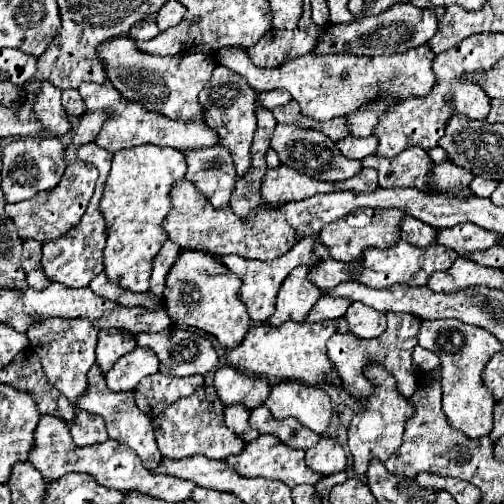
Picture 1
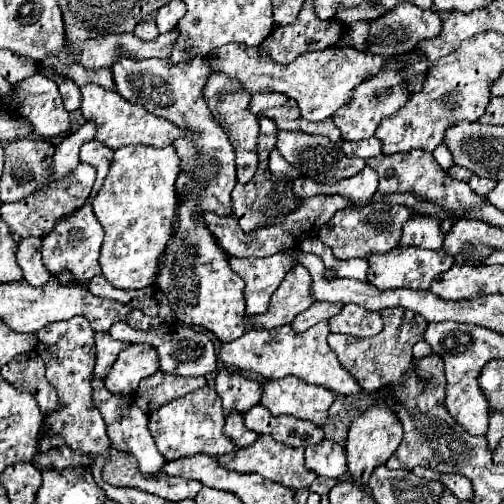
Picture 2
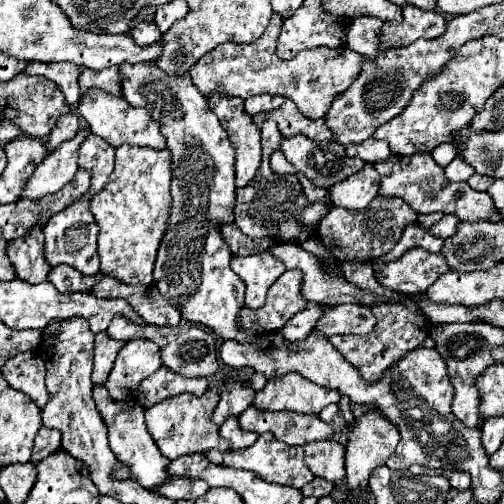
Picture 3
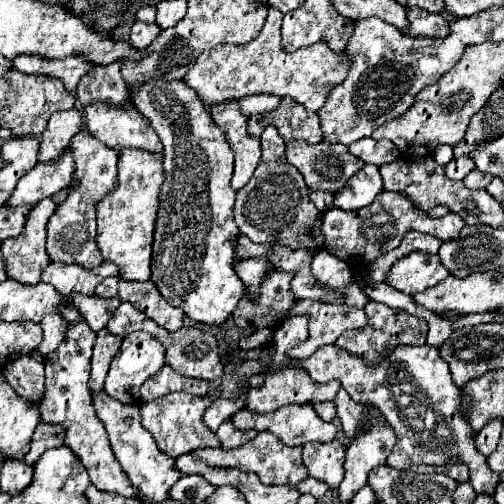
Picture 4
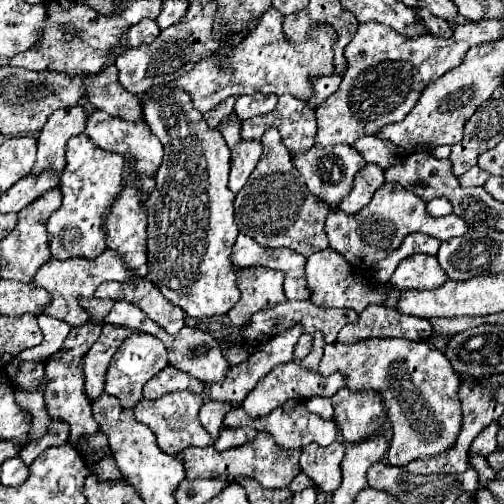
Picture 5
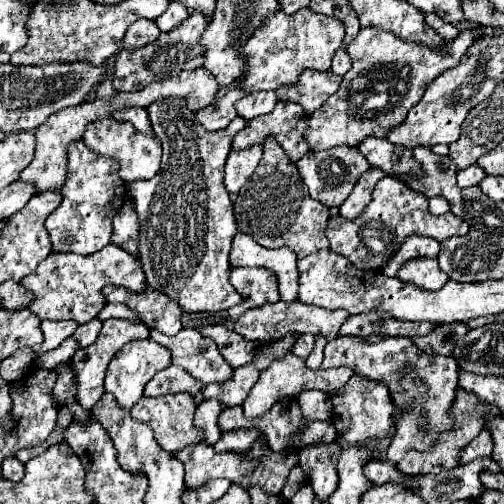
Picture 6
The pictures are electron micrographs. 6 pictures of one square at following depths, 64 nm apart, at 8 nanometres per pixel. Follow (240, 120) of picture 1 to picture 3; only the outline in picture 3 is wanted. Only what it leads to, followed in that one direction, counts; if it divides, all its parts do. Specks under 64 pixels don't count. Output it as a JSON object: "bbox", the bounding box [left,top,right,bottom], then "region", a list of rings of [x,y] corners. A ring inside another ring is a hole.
{"bbox":[208,92,260,186],"region":[[[212,92],[208,104],[236,148],[236,186],[244,186],[254,178],[260,166],[260,128],[254,124],[252,116],[244,112],[242,98]]]}

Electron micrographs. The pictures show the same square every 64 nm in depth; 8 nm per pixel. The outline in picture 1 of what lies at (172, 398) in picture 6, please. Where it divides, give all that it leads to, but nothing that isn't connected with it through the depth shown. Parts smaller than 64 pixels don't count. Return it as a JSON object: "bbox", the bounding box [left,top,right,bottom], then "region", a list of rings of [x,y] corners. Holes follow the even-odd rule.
{"bbox":[152,384,246,460],"region":[[[212,384],[200,386],[192,396],[180,398],[172,406],[168,406],[160,416],[152,420],[158,448],[162,456],[168,458],[188,458],[188,456],[206,456],[214,460],[226,460],[228,456],[240,454],[246,446],[238,434],[234,434],[224,424],[224,404],[216,396],[216,388]]]}

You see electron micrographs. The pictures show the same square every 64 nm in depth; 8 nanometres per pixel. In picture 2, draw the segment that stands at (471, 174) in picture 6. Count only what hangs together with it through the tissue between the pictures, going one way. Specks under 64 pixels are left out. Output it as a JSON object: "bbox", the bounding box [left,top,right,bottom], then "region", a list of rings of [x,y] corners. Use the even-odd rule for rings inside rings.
{"bbox":[470,176,496,196],"region":[[[472,176],[470,182],[472,190],[478,194],[478,196],[486,196],[494,186],[496,186],[496,180],[490,180],[490,178],[480,178],[480,176]]]}

